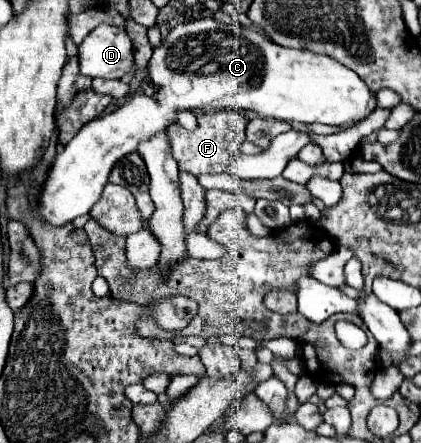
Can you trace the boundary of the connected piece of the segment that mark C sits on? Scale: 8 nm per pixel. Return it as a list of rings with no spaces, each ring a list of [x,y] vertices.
[[[215,18],[191,20],[175,26],[161,42],[161,46],[153,50],[153,56],[149,60],[149,78],[157,90],[153,96],[135,94],[127,98],[127,102],[115,112],[103,114],[101,118],[95,118],[93,122],[83,126],[77,132],[77,136],[73,136],[73,140],[63,148],[63,152],[55,156],[37,200],[37,212],[43,222],[49,222],[53,226],[65,226],[71,224],[77,216],[89,214],[93,204],[101,198],[103,186],[109,180],[113,164],[125,154],[135,152],[141,140],[147,140],[149,136],[169,128],[175,122],[177,110],[199,112],[199,110],[225,108],[225,110],[255,112],[263,118],[275,118],[285,122],[303,122],[303,124],[321,122],[321,124],[341,126],[349,122],[359,122],[377,108],[375,94],[351,68],[343,66],[341,62],[309,50],[283,48],[279,44],[265,40],[259,32],[249,30],[247,26],[243,28],[227,26],[223,22],[217,22]]]

